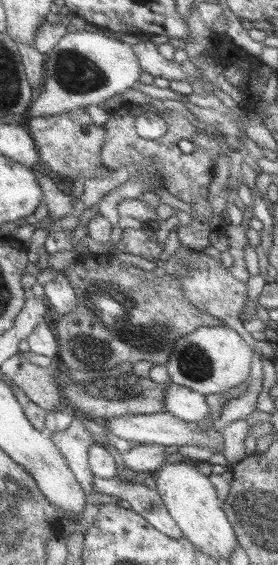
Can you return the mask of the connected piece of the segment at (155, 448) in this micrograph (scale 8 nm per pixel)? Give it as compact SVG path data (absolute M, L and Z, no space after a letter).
M141 444L124 453L127 467L145 475L149 472L155 474L166 464L166 456L170 449L165 445Z

